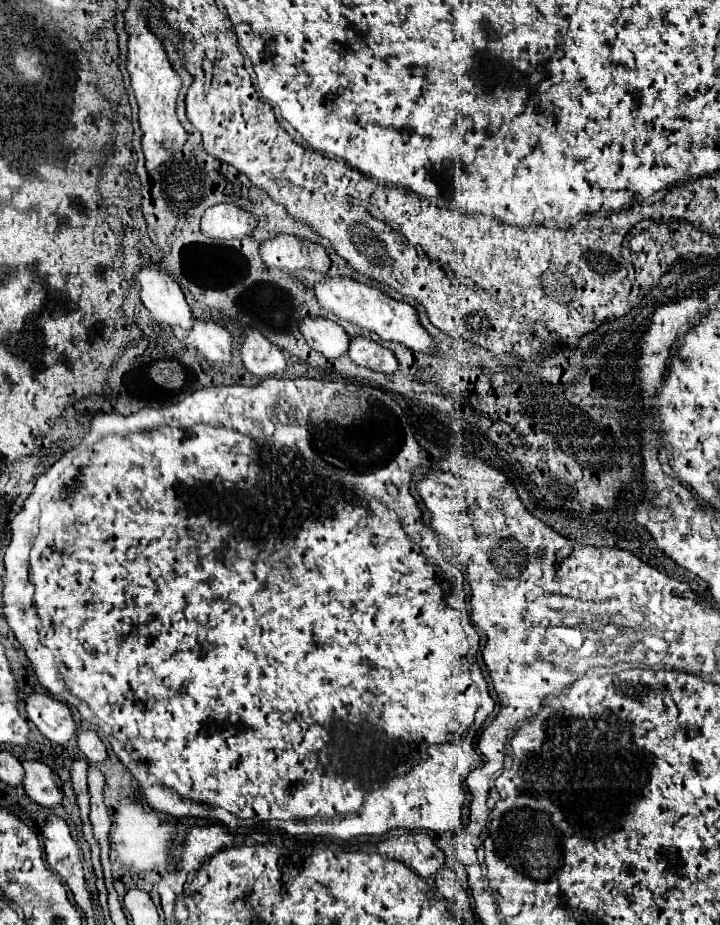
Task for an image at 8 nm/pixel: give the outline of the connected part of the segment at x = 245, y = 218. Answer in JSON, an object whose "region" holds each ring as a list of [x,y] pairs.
{"region":[[[227,203],[209,207],[201,219],[201,231],[211,239],[241,239],[249,235],[255,225],[257,219],[253,213]]]}

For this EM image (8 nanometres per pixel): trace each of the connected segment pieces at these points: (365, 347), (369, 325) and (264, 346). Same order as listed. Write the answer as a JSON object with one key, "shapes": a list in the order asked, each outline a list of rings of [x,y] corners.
{"shapes":[[[[365,337],[351,339],[349,357],[357,365],[363,365],[371,371],[379,371],[379,373],[387,373],[387,375],[393,375],[399,371],[399,363],[397,363],[395,355],[387,347],[375,343],[371,339],[365,339]]],[[[333,277],[333,279],[327,279],[323,283],[317,283],[315,295],[317,295],[319,305],[323,309],[331,311],[337,319],[345,319],[345,321],[349,321],[349,323],[353,323],[353,325],[357,325],[369,333],[375,333],[381,341],[393,341],[393,343],[399,343],[411,351],[419,351],[419,353],[427,353],[427,355],[439,355],[437,343],[421,327],[417,311],[407,303],[401,303],[401,301],[387,297],[385,293],[381,293],[375,287],[367,287],[367,285],[353,281],[353,279]]],[[[247,331],[241,343],[241,359],[247,371],[257,377],[273,377],[285,371],[285,357],[279,347],[263,339],[259,331]]]]}

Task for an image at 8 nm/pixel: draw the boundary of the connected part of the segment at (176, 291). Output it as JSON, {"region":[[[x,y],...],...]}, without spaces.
{"region":[[[143,267],[135,279],[141,285],[141,301],[151,317],[171,327],[179,325],[187,331],[193,327],[195,319],[185,295],[167,273],[159,271],[157,267]]]}

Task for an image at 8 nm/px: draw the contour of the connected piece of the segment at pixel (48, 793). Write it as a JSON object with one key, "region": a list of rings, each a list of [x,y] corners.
{"region":[[[23,761],[25,769],[25,793],[31,797],[31,801],[53,809],[63,801],[63,789],[59,787],[61,779],[45,765],[39,761]]]}

